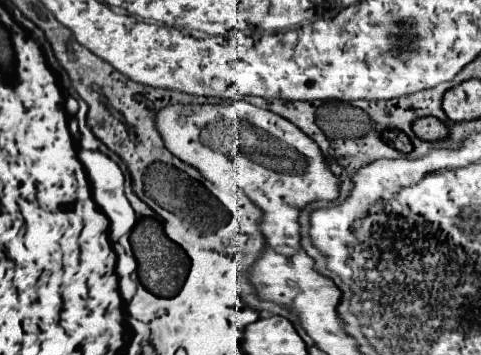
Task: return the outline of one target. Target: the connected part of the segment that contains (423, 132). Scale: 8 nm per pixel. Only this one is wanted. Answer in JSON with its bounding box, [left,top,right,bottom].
[413,117,447,141]

